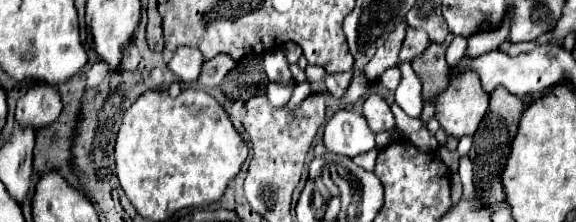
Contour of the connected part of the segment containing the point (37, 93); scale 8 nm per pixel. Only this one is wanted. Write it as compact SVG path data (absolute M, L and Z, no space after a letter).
M40 82L28 86L16 102L16 120L22 126L40 128L52 124L60 112L62 112L62 102L58 88L40 86Z

